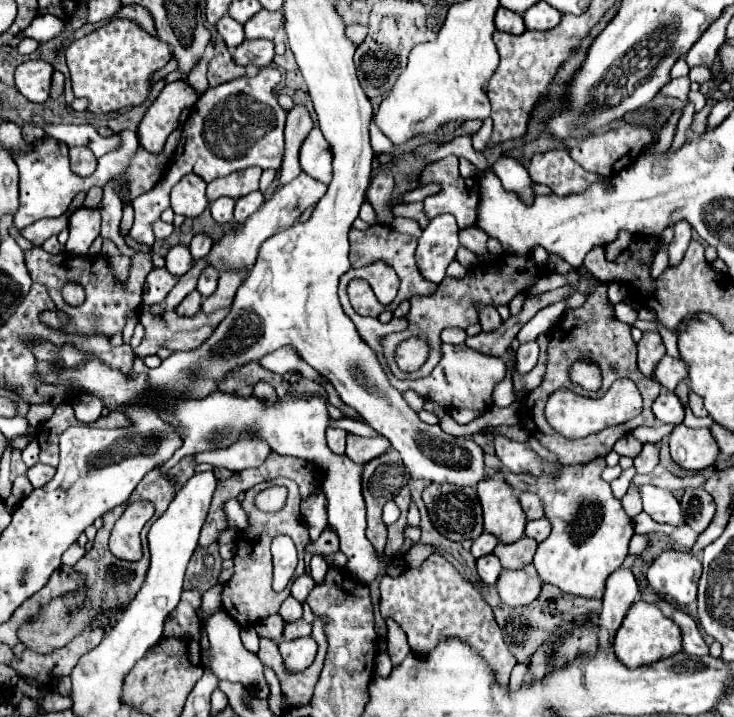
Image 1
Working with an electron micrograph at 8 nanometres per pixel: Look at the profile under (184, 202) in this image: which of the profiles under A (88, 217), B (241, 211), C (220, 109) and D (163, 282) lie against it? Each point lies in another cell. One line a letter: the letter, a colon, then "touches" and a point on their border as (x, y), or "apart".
A: apart
B: apart
C: touches (181, 179)
D: apart

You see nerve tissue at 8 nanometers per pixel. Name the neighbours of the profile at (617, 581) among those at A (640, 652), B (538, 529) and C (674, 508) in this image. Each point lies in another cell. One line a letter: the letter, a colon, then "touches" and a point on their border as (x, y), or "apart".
A: touches (623, 619)
B: apart
C: apart

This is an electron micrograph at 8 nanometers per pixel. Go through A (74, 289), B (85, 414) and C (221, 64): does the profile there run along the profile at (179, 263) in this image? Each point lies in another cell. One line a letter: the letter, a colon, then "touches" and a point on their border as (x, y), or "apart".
A: apart
B: apart
C: apart

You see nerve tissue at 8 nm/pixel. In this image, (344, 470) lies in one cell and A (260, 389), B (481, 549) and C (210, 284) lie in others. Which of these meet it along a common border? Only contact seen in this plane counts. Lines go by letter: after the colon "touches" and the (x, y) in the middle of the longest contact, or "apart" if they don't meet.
A: touches (263, 401)
B: apart
C: apart

